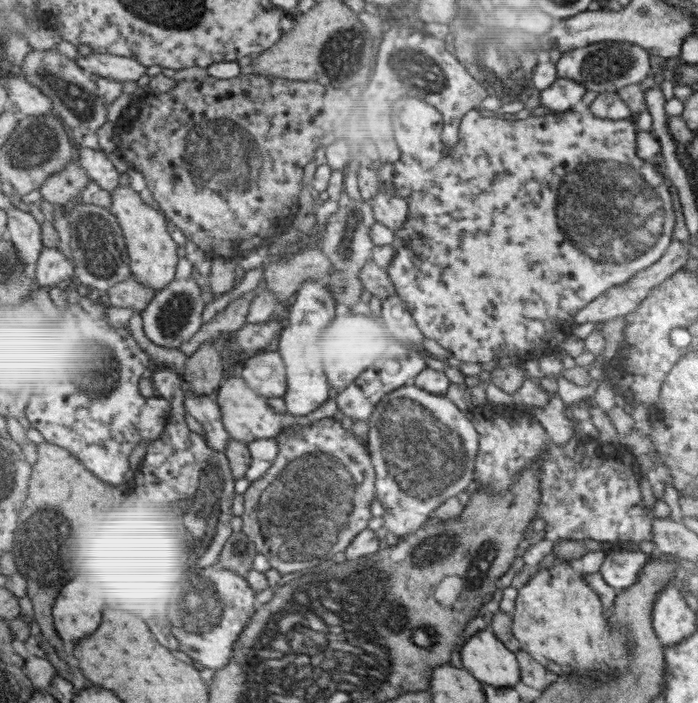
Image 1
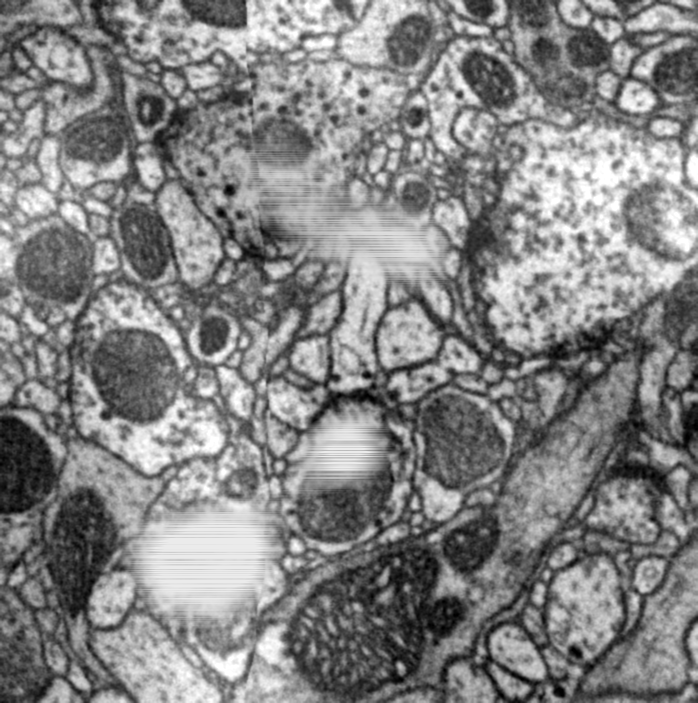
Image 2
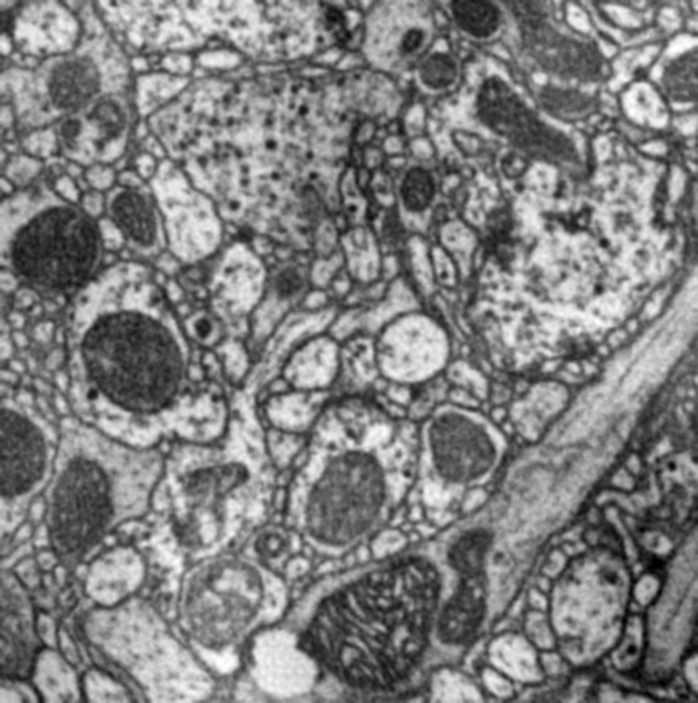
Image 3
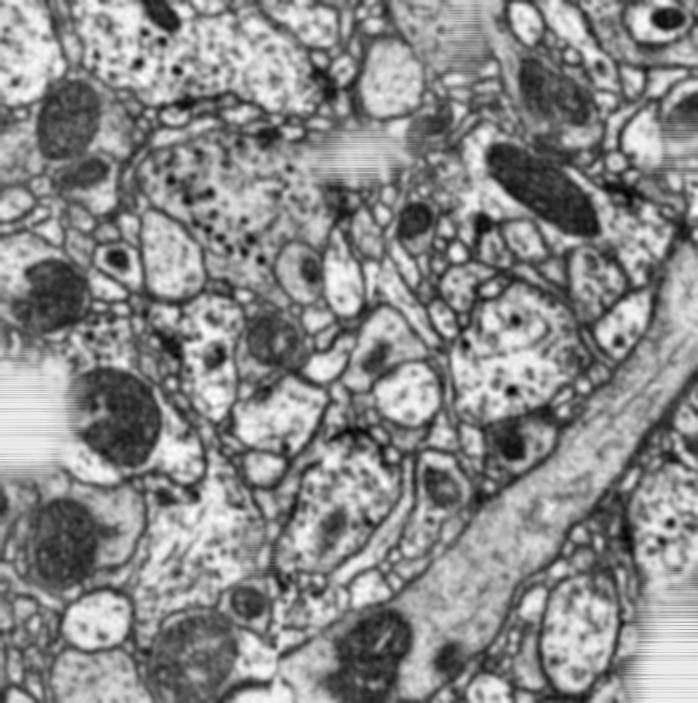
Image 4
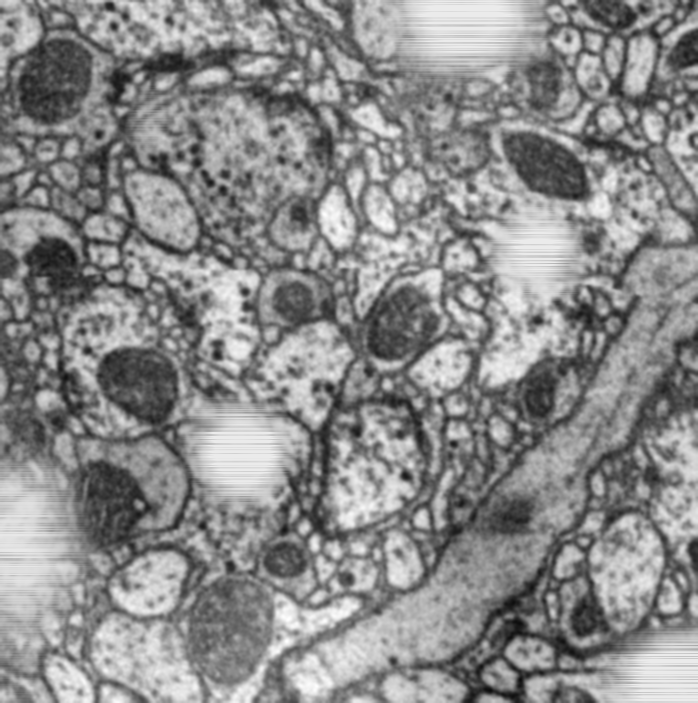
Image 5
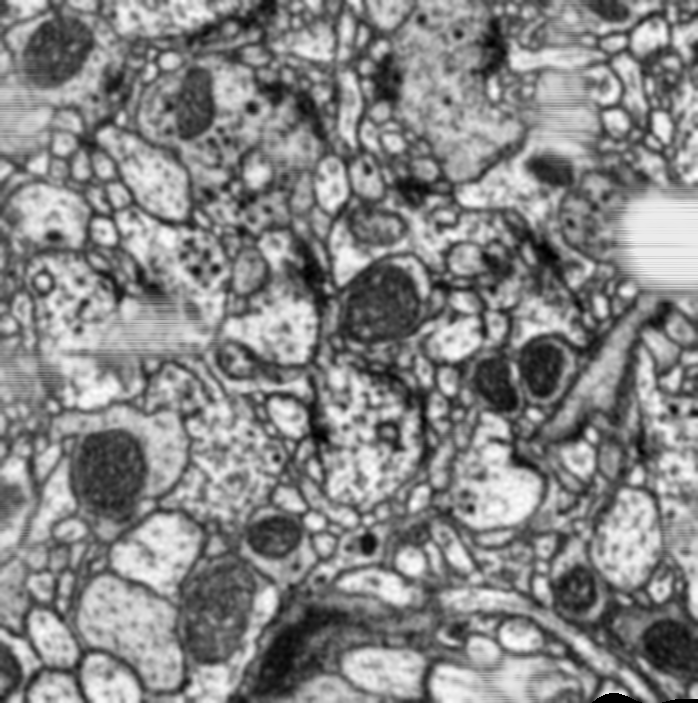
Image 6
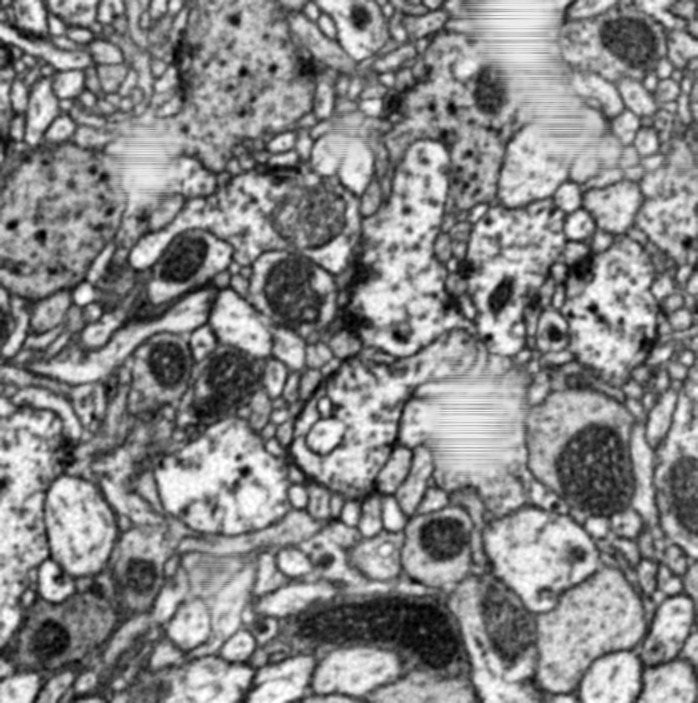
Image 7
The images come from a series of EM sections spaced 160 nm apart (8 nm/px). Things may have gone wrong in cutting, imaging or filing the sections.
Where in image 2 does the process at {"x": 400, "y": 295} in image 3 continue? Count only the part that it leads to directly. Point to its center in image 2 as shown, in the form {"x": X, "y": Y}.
{"x": 325, "y": 315}

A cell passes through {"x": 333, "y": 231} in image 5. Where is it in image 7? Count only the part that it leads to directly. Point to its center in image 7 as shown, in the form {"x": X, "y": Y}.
{"x": 356, "y": 169}

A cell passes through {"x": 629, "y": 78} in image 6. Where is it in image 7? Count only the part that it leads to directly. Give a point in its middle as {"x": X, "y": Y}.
{"x": 43, "y": 107}

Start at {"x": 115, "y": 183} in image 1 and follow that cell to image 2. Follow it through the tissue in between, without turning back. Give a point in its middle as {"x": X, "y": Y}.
{"x": 150, "y": 171}

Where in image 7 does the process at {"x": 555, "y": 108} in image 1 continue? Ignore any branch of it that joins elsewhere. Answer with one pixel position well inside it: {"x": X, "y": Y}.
{"x": 31, "y": 15}

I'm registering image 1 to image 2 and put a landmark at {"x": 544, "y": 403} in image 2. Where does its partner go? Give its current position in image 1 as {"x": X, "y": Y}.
{"x": 502, "y": 399}

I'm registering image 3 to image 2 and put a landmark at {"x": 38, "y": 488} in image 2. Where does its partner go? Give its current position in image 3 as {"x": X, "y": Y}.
{"x": 38, "y": 475}

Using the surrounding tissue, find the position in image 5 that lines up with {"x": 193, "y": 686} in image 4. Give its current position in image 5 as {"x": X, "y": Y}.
{"x": 239, "y": 651}

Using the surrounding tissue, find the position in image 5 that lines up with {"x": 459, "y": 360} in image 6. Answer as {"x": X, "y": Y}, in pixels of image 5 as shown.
{"x": 458, "y": 377}

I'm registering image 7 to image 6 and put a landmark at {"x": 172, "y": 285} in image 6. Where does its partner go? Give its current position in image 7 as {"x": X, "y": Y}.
{"x": 511, "y": 281}

